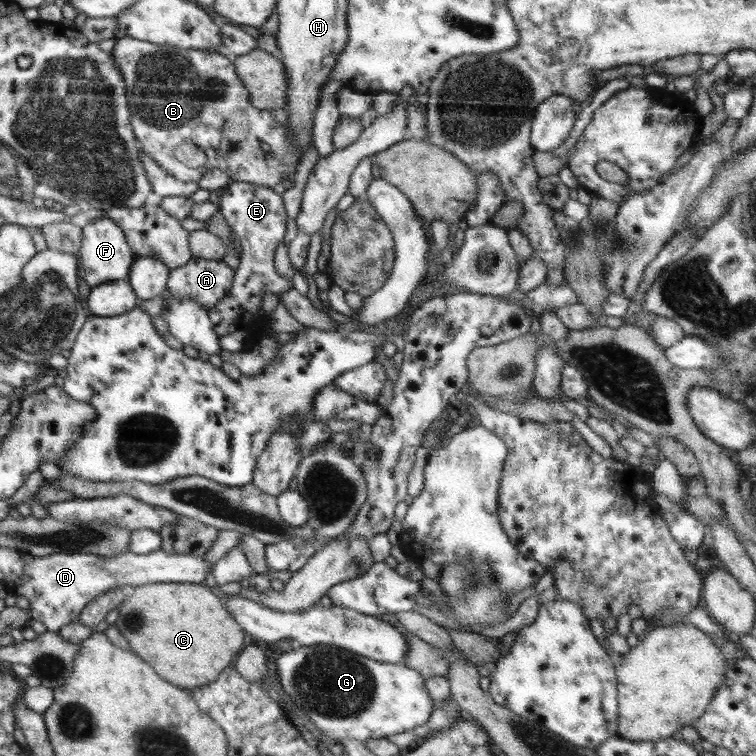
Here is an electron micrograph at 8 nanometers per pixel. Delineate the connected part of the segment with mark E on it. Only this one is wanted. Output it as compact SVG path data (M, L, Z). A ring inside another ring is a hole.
M233 181L216 194L215 198L219 213L239 238L241 248L240 264L236 268L228 294L208 310L214 332L221 337L241 330L241 327L251 323L257 326L262 320L258 314L262 309L264 294L270 292L278 296L294 287L292 280L277 273L273 261L275 248L283 242L283 236L286 234L288 219L281 195L273 191L272 187Z

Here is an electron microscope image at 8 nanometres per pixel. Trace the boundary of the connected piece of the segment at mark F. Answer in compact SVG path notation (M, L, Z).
M102 217L81 227L81 247L79 248L80 264L84 267L84 280L91 290L103 283L127 278L135 258L131 254L124 231L115 220Z

